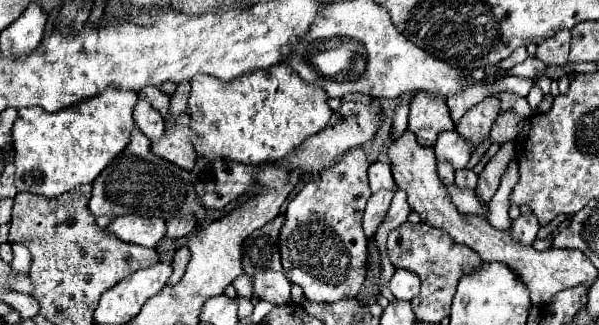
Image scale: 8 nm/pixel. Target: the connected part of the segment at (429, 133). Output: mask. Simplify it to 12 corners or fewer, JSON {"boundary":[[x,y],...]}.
{"boundary":[[416,93],[408,129],[422,147],[454,129],[446,101]]}

